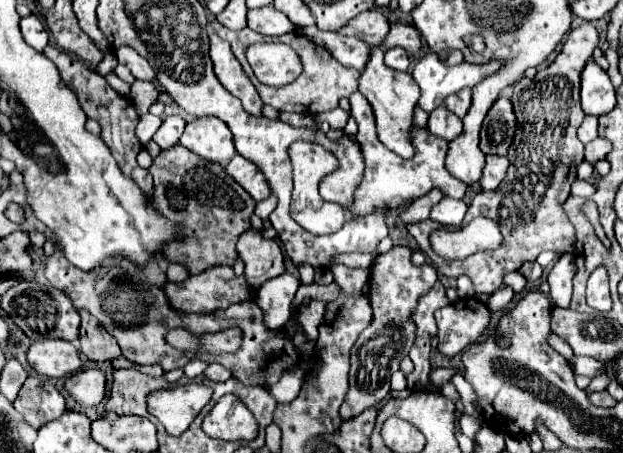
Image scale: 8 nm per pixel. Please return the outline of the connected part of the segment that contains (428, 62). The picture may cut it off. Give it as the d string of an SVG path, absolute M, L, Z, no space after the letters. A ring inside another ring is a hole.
M428 50L418 58L412 70L414 80L422 90L418 104L424 112L430 114L434 108L444 104L446 96L458 92L460 88L476 86L480 78L492 74L496 68L498 68L496 62L488 62L484 66L462 62L458 66L448 68L438 60L437 54Z

